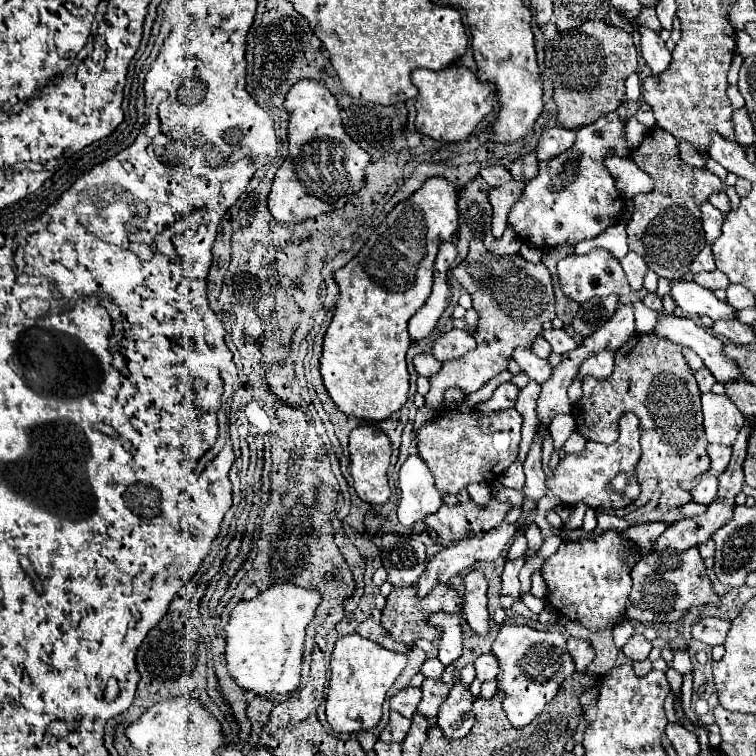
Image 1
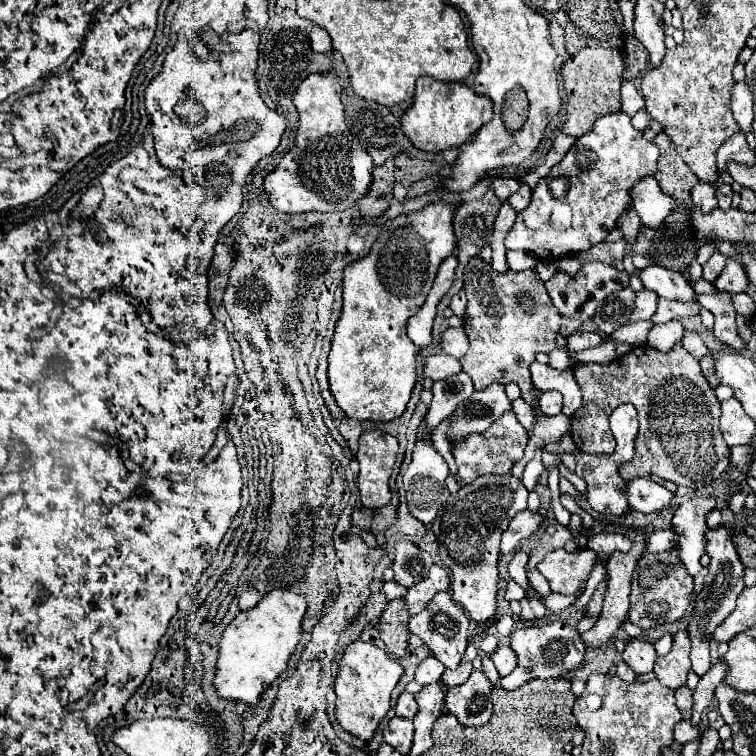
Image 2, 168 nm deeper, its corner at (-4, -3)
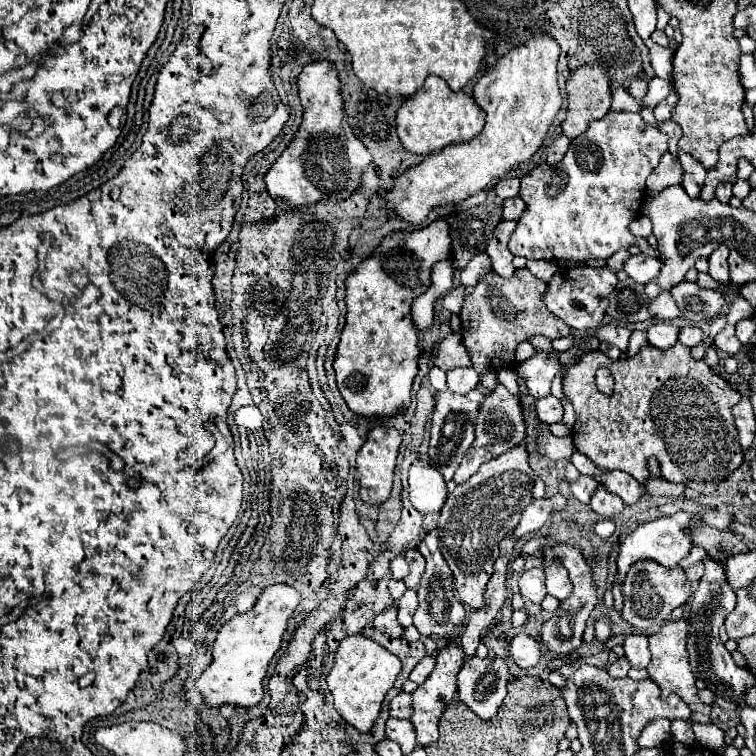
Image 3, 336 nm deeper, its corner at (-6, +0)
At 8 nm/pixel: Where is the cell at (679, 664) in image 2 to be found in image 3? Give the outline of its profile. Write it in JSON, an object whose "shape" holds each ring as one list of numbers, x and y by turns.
{"shape":[[679,618,679,620,671,620,665,626,659,628,659,632,649,636,649,650,653,654,647,670,649,670,649,678,655,680,655,684,661,688,663,696,669,694,677,694,679,698,683,698,683,702,693,710,693,712,703,712,709,714,711,706,703,704,697,696,697,688,695,688,695,676,691,672,689,666,689,652,687,652,687,620]]}

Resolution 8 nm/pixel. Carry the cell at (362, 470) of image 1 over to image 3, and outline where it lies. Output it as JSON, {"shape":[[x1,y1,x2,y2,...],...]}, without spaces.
{"shape":[[377,426,367,434,357,454,359,492,367,504,383,504,389,498,399,446,401,434,395,428]]}

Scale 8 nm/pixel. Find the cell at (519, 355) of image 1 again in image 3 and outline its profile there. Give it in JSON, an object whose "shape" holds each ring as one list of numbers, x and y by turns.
{"shape":[[537,350,529,360,525,360,519,366,519,376,525,380,525,386,531,392,531,396,543,398,549,396,549,388,555,374,559,372,559,366,561,362,557,354]]}

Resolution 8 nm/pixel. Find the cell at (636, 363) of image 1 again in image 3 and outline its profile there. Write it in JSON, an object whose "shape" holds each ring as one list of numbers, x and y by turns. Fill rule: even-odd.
{"shape":[[679,342,669,350,645,344,635,356,625,360,611,360,601,350,587,352,581,362,567,370,563,380,563,394,573,404,577,416,573,426,575,450,589,456,605,470,623,470,637,482,645,482,647,458,657,456,661,460,661,472,667,482,683,484,701,494,711,494,717,490,719,482,729,478,729,474,735,472,743,462,743,448,737,442,737,430,731,412,733,406,739,404,741,394,733,390,729,382,703,360,691,358,689,348],[601,366,607,366,615,378,615,392,611,396,601,394,595,386,595,372]]}

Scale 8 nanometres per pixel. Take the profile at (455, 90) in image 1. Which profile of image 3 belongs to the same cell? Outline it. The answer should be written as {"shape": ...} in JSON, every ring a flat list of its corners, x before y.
{"shape":[[429,76,425,84,401,104,395,122,397,122,397,136,405,146,405,150,427,156,449,144,473,140,479,134,479,130,483,130,485,114,483,110,479,110,475,100,467,96,463,90,453,92,443,78]]}

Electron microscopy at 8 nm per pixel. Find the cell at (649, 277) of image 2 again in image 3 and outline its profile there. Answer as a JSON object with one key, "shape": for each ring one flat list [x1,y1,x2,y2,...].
{"shape":[[631,254,625,262,623,262,623,270,627,272,629,278,633,278,635,282,647,284,651,278,655,278,655,274,659,274,659,260,647,254]]}

